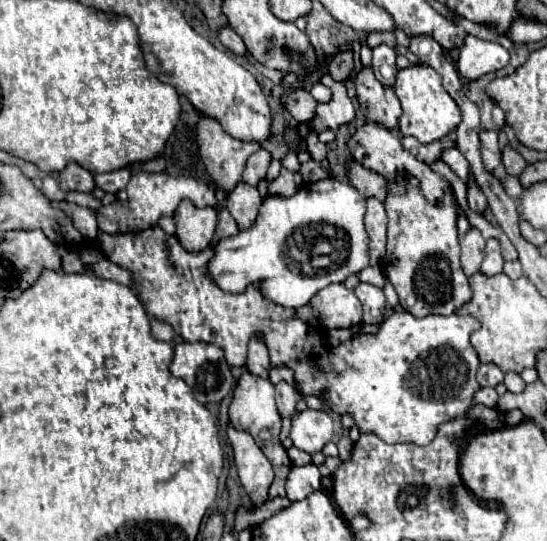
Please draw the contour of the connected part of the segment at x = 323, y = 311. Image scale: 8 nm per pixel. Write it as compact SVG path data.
M339 283L321 289L309 305L295 311L295 317L301 321L317 317L327 329L349 329L363 321L363 307L355 293Z

